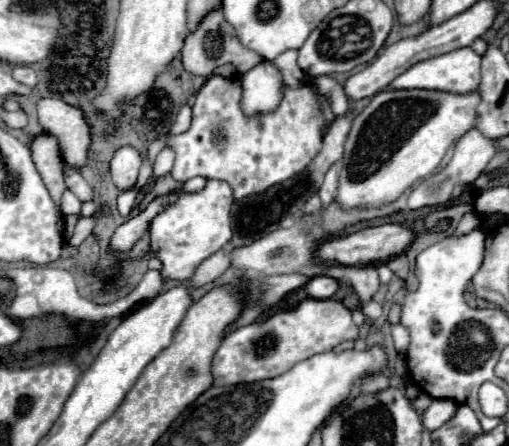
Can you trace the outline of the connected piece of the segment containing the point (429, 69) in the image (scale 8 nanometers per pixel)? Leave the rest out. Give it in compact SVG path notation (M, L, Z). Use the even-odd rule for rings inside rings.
M458 48L446 54L416 62L408 70L404 70L400 76L396 76L388 84L388 90L422 88L422 90L442 90L442 92L452 92L452 94L470 94L470 92L476 92L480 86L480 62L482 58L472 48Z

